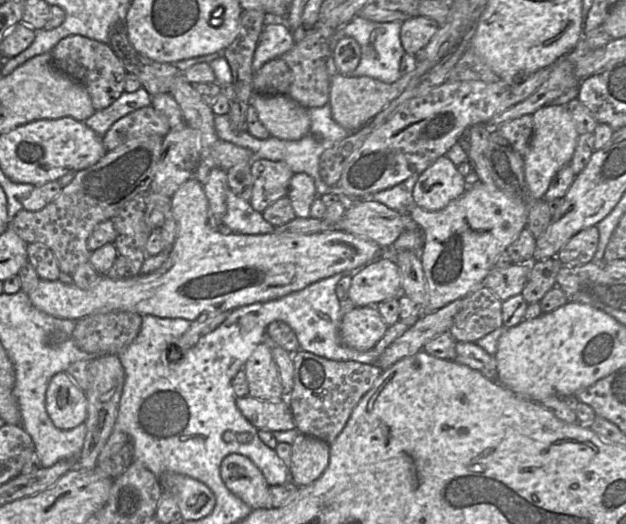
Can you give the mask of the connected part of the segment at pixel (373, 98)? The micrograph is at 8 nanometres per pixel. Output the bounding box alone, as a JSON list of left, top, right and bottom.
[329,60,436,133]

